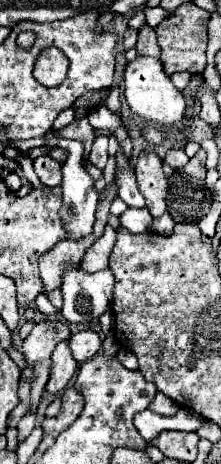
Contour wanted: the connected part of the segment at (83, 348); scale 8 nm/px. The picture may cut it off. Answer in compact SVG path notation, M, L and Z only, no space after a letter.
M82 330L78 334L72 334L70 340L68 340L68 346L70 346L70 352L72 356L82 364L84 360L92 358L98 350L100 350L100 336L94 332L94 330Z

